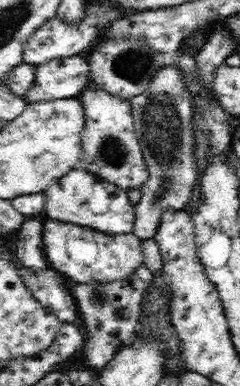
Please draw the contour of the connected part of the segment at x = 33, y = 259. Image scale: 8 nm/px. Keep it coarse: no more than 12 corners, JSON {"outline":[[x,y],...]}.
{"outline":[[45,212],[27,217],[18,231],[17,257],[33,269],[44,257]]}

